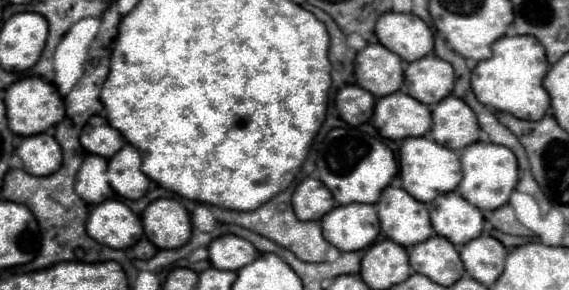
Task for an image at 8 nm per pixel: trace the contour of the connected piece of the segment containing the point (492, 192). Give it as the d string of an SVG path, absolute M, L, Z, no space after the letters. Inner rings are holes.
M473 142L465 146L465 150L461 150L461 168L463 168L463 180L457 186L457 194L461 194L467 202L471 202L481 210L495 210L507 204L519 180L515 154L509 148L491 142Z

